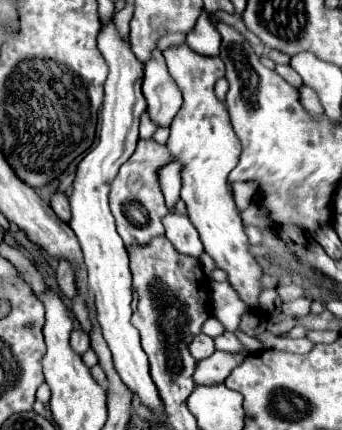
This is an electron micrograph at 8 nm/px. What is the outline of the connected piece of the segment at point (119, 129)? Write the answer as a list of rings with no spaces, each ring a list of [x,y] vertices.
[[[113,16],[111,20],[99,30],[97,34],[97,48],[101,50],[103,58],[107,60],[109,64],[109,76],[105,80],[105,100],[103,100],[103,106],[101,106],[101,128],[99,132],[99,142],[89,151],[87,156],[79,162],[77,166],[77,172],[75,172],[75,180],[73,180],[73,194],[69,198],[69,204],[71,204],[71,220],[69,220],[69,226],[71,230],[75,232],[75,236],[79,238],[79,244],[83,248],[83,254],[85,254],[85,266],[89,270],[89,288],[95,296],[95,308],[97,308],[97,322],[103,330],[103,338],[113,354],[113,364],[115,364],[115,370],[117,374],[121,376],[123,384],[133,392],[133,396],[137,396],[141,400],[141,404],[145,404],[151,412],[155,414],[165,414],[163,410],[163,402],[159,398],[159,392],[157,392],[157,386],[153,384],[151,376],[149,376],[149,362],[147,362],[147,356],[139,344],[139,332],[137,328],[131,324],[131,270],[129,270],[129,258],[127,258],[127,250],[123,246],[123,240],[121,236],[117,234],[115,230],[115,220],[113,220],[113,214],[109,210],[109,204],[107,204],[107,194],[109,194],[109,186],[113,182],[113,178],[117,176],[117,170],[121,168],[123,162],[127,162],[131,158],[131,154],[135,152],[137,148],[137,140],[139,140],[139,116],[147,110],[147,104],[145,104],[145,96],[141,92],[141,84],[143,84],[143,64],[133,56],[131,48],[129,48],[129,42],[117,32],[117,26],[113,22]]]

